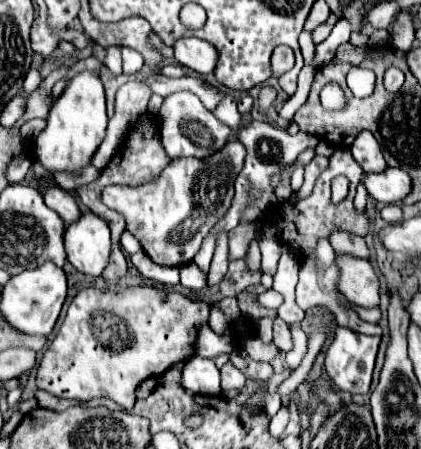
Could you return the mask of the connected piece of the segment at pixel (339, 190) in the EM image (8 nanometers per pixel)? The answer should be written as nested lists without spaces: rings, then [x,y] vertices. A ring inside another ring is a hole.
[[[337,176],[333,179],[331,184],[331,200],[333,203],[339,203],[348,194],[349,181],[345,176]]]

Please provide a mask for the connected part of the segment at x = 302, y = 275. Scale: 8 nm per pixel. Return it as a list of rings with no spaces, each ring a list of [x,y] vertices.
[[[321,239],[317,243],[317,249],[315,249],[315,257],[313,259],[307,259],[305,263],[301,263],[301,269],[299,269],[299,283],[297,283],[297,305],[307,311],[307,309],[313,309],[313,307],[329,307],[329,311],[335,315],[335,321],[337,325],[343,325],[343,327],[349,327],[357,333],[365,333],[365,335],[381,335],[381,327],[375,325],[375,323],[367,323],[363,321],[351,307],[347,307],[347,303],[341,299],[339,295],[339,289],[337,289],[337,263],[335,263],[335,251],[333,247],[329,245],[327,239]]]

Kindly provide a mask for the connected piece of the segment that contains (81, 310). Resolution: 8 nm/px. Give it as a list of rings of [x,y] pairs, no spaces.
[[[95,287],[83,289],[71,301],[67,315],[47,347],[39,369],[37,387],[65,399],[77,399],[81,403],[93,397],[111,397],[129,411],[135,405],[135,389],[151,375],[163,375],[179,361],[187,361],[195,355],[197,333],[201,325],[209,323],[209,303],[193,301],[177,291],[165,291],[157,287],[129,287],[125,291],[99,291]]]

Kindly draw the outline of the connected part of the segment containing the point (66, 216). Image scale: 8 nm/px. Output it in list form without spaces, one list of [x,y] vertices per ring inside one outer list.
[[[49,187],[43,199],[45,199],[45,205],[49,209],[57,211],[67,225],[81,217],[81,209],[79,209],[79,203],[77,203],[75,195],[61,189],[61,187]]]

